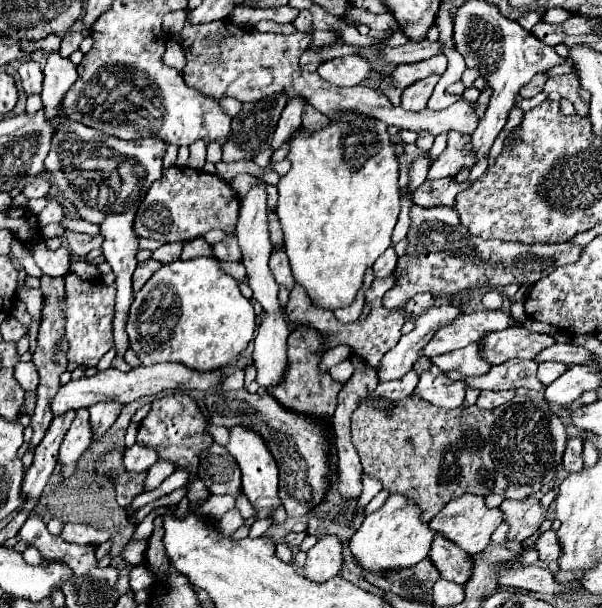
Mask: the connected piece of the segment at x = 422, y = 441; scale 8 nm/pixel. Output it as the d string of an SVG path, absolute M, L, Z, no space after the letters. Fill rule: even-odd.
M408 395L402 401L394 403L392 413L390 411L382 413L374 409L376 401L380 399L370 399L352 413L352 443L362 459L362 469L366 475L380 479L384 489L388 489L390 493L402 493L414 499L420 505L422 517L426 521L438 515L438 511L442 511L448 501L464 493L482 495L482 497L498 493L504 495L506 499L530 497L556 477L556 469L562 463L566 429L560 417L550 409L550 403L544 401L542 395L526 395L526 397L516 395L510 403L492 411L478 409L476 405L442 409L426 401L420 401L414 395Z

